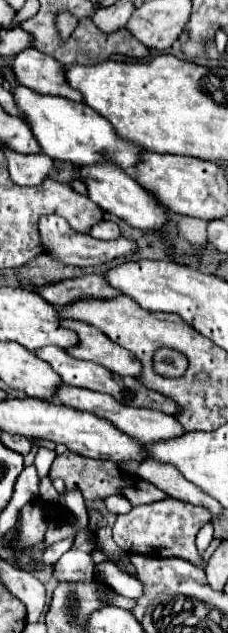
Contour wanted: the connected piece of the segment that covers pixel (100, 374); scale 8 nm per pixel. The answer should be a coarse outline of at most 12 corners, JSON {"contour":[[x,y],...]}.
{"contour":[[59,347],[37,351],[65,385],[107,393],[121,405],[181,413],[135,377],[81,361]]}

